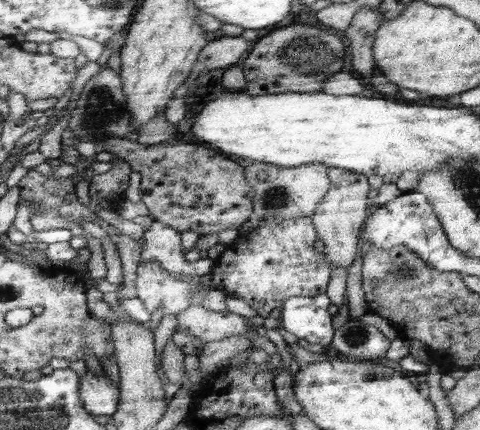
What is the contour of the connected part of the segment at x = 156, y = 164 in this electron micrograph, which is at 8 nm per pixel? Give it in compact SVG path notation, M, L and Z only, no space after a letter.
M113 136L96 144L98 149L121 158L140 172L141 202L148 208L149 216L179 233L192 231L201 236L227 229L238 230L253 212L252 199L256 194L246 180L244 167L208 145L184 142L178 137L170 142L145 145L128 137Z

